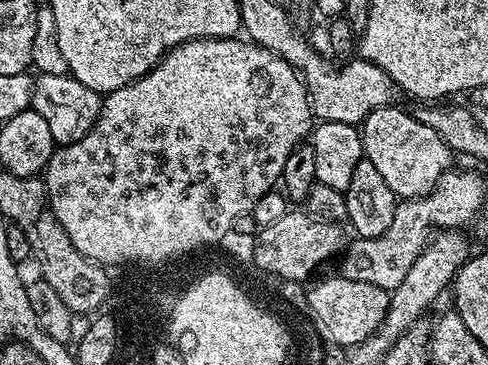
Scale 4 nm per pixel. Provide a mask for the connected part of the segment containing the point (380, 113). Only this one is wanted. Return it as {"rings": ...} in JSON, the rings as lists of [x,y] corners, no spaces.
{"rings":[[[397,104],[375,108],[375,112],[365,117],[359,129],[363,157],[379,168],[383,180],[387,180],[391,192],[398,199],[418,198],[431,192],[431,188],[435,188],[435,180],[454,165],[455,154],[439,132],[420,123],[413,112],[400,110]]]}

